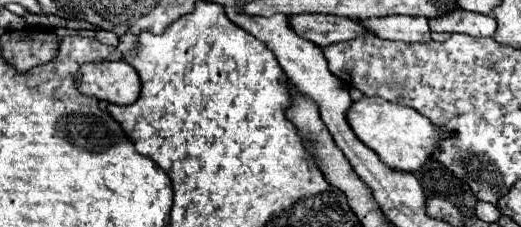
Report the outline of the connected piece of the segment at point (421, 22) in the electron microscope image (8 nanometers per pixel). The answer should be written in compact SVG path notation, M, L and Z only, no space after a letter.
M387 16L367 20L367 26L375 30L375 36L383 40L403 40L403 42L429 42L431 30L427 18L419 16Z

